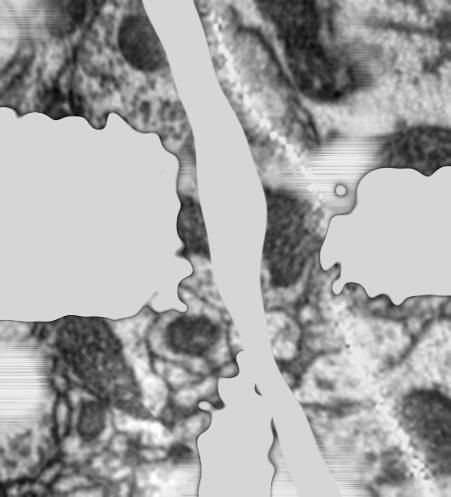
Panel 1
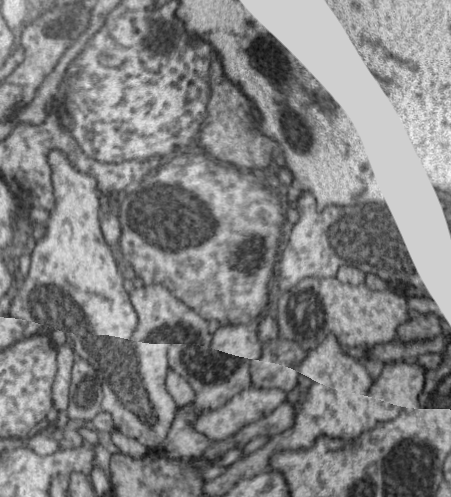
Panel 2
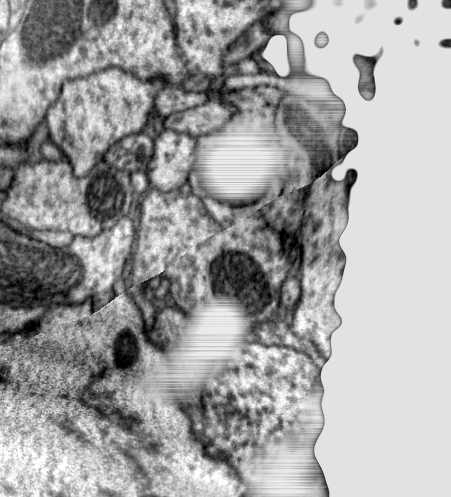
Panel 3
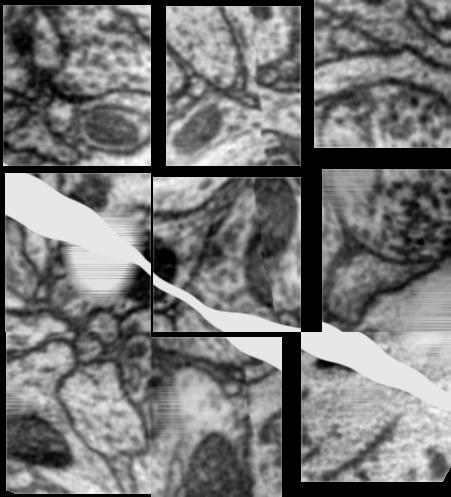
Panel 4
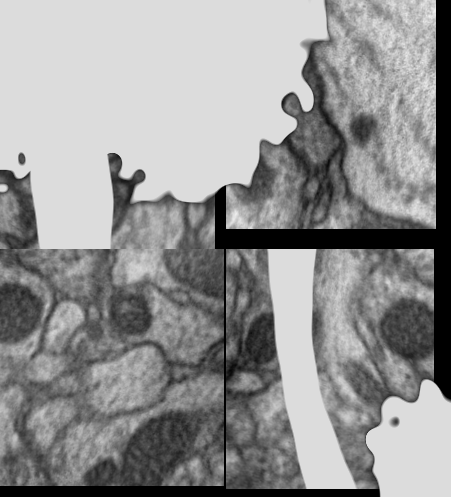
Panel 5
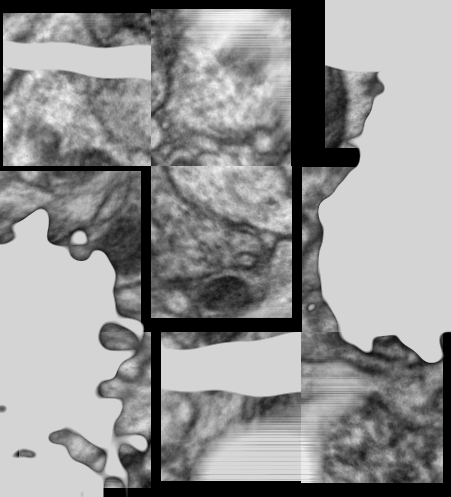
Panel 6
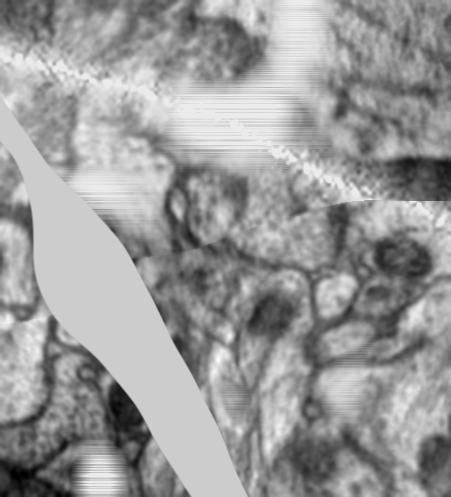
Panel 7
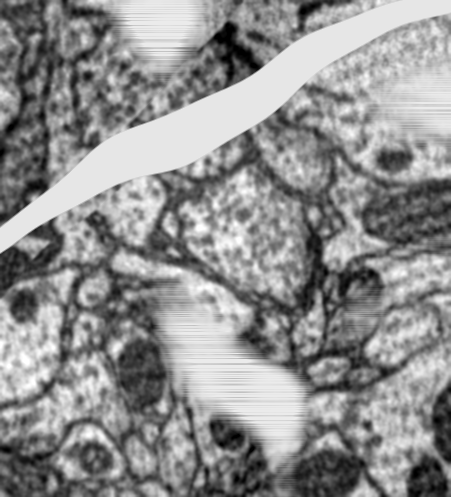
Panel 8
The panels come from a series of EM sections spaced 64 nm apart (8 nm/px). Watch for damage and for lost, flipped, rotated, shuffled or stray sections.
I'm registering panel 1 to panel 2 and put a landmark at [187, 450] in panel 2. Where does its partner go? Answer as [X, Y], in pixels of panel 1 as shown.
[188, 417]

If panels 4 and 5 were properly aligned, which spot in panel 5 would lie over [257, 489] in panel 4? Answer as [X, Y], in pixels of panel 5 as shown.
[418, 217]

